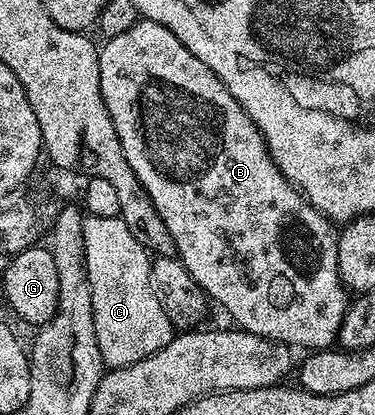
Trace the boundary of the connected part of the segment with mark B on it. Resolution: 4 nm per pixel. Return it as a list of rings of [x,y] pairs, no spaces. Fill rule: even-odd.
[[[142,19],[128,33],[120,33],[120,37],[112,37],[101,44],[98,60],[100,61],[100,89],[104,97],[104,105],[108,105],[108,113],[112,117],[112,125],[116,125],[116,133],[120,137],[120,145],[124,149],[124,157],[128,157],[128,165],[132,165],[132,173],[144,185],[148,197],[152,197],[152,205],[156,205],[156,213],[168,225],[168,233],[172,233],[172,241],[178,250],[177,258],[188,269],[188,273],[196,280],[211,300],[214,299],[235,319],[237,326],[244,331],[251,331],[265,339],[276,343],[284,343],[291,348],[307,347],[307,352],[324,351],[338,343],[340,325],[344,321],[344,313],[348,306],[348,288],[338,274],[338,249],[335,240],[330,239],[331,220],[310,204],[309,199],[287,179],[274,163],[270,148],[262,131],[248,117],[248,113],[232,97],[225,85],[179,41],[172,32],[164,29],[164,25],[153,23],[151,19]]]

